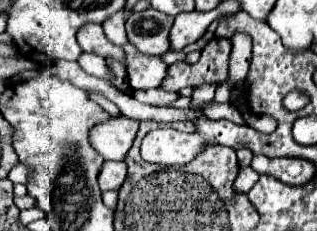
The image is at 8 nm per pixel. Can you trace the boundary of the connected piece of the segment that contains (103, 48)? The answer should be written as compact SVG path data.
M85 25L85 27L77 33L77 41L83 52L115 59L115 61L119 61L121 65L127 63L127 61L125 61L127 55L123 55L123 49L111 45L111 43L105 39L105 33L103 33L101 25Z

